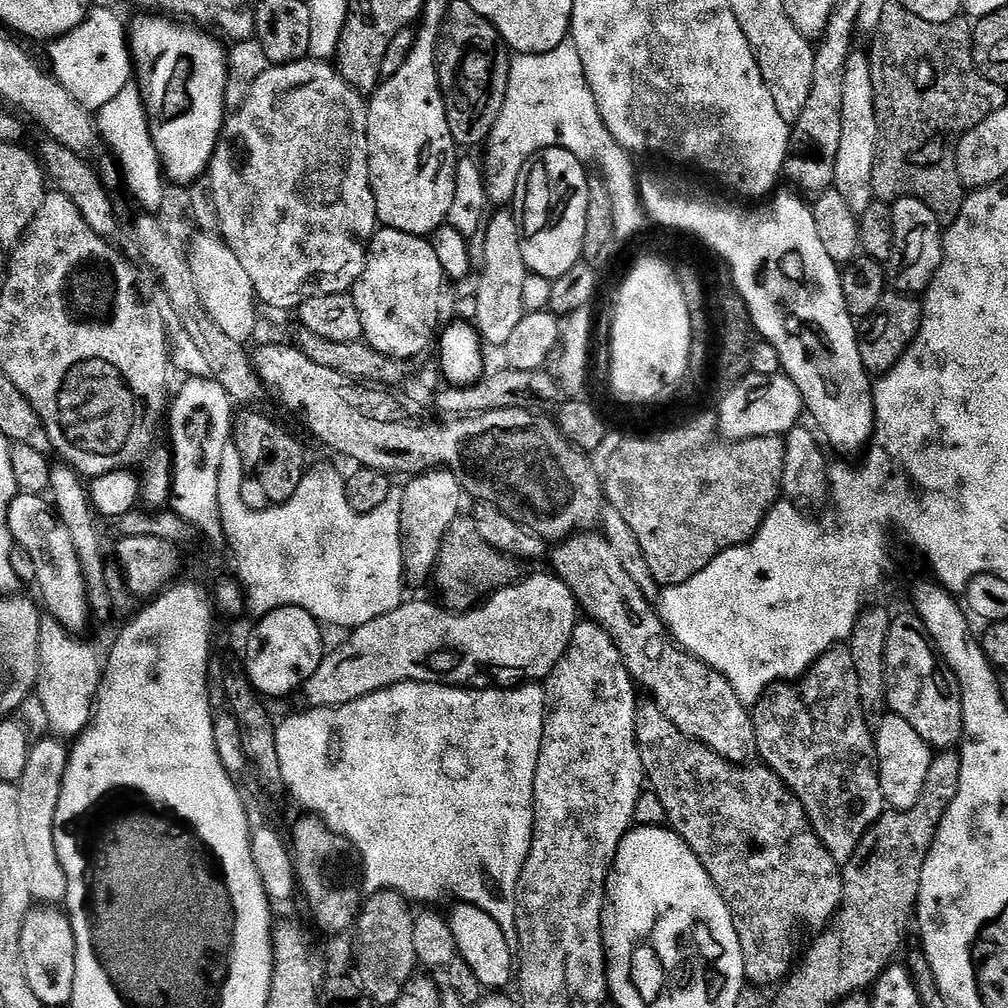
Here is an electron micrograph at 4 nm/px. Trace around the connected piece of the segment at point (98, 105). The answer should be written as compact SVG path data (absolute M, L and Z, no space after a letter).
M93 7L82 23L49 44L52 44L48 48L51 71L89 110L102 109L134 80L129 29L108 8Z

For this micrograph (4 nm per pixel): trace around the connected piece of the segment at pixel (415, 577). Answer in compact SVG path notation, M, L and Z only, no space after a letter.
M431 468L415 475L401 493L400 524L404 536L405 583L412 589L422 587L439 563L441 544L450 526L461 515L464 492L459 478L445 468Z

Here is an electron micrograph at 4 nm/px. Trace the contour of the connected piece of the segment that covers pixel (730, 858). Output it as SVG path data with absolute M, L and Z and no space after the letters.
M658 712L655 715L650 717L645 724L643 721L642 727L637 729L640 746L644 754L644 768L647 779L651 785L652 783L655 785L654 790L658 794L663 808L668 815L672 816L673 822L671 821L671 823L674 825L675 831L679 832L680 837L689 844L697 858L706 866L710 878L716 883L720 893L724 895L724 901L728 904L732 917L736 919L736 929L740 935L742 950L744 951L745 977L751 983L753 980L756 984L779 985L793 971L794 965L802 952L800 936L796 931L799 928L823 929L835 917L836 913L840 911L840 906L844 903L845 886L841 865L834 859L825 844L818 838L818 834L813 830L812 824L808 821L806 810L800 804L800 799L780 781L780 777L771 768L767 766L759 766L760 768L737 766L731 760L721 758L712 748L706 747L692 737L686 737L684 733L677 730L666 719L663 713Z

